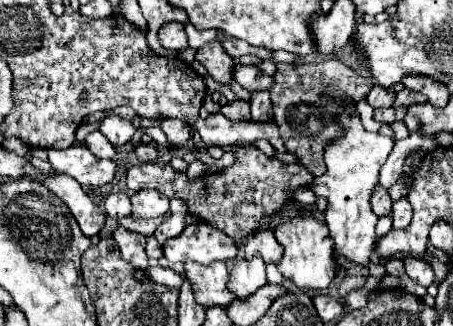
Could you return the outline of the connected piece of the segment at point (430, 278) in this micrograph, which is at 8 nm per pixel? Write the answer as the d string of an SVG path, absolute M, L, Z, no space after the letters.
M404 257L404 267L406 267L406 275L422 287L432 285L436 279L432 265L424 257Z

